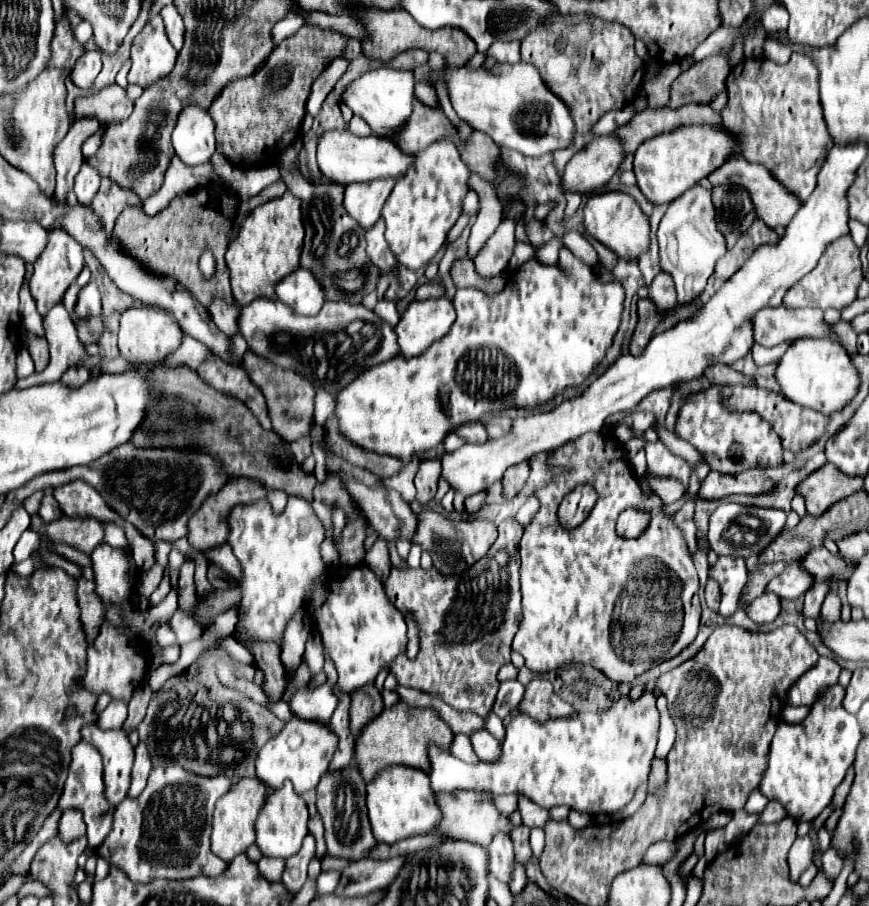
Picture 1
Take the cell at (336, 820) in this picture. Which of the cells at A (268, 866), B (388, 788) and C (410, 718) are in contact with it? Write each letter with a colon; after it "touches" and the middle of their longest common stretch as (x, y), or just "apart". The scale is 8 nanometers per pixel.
A: apart
B: touches (367, 815)
C: touches (359, 774)

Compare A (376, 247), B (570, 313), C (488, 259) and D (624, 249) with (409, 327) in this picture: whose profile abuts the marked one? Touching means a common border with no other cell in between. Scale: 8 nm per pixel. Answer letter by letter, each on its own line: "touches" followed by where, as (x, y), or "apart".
A: apart
B: touches (438, 339)
C: apart
D: apart

